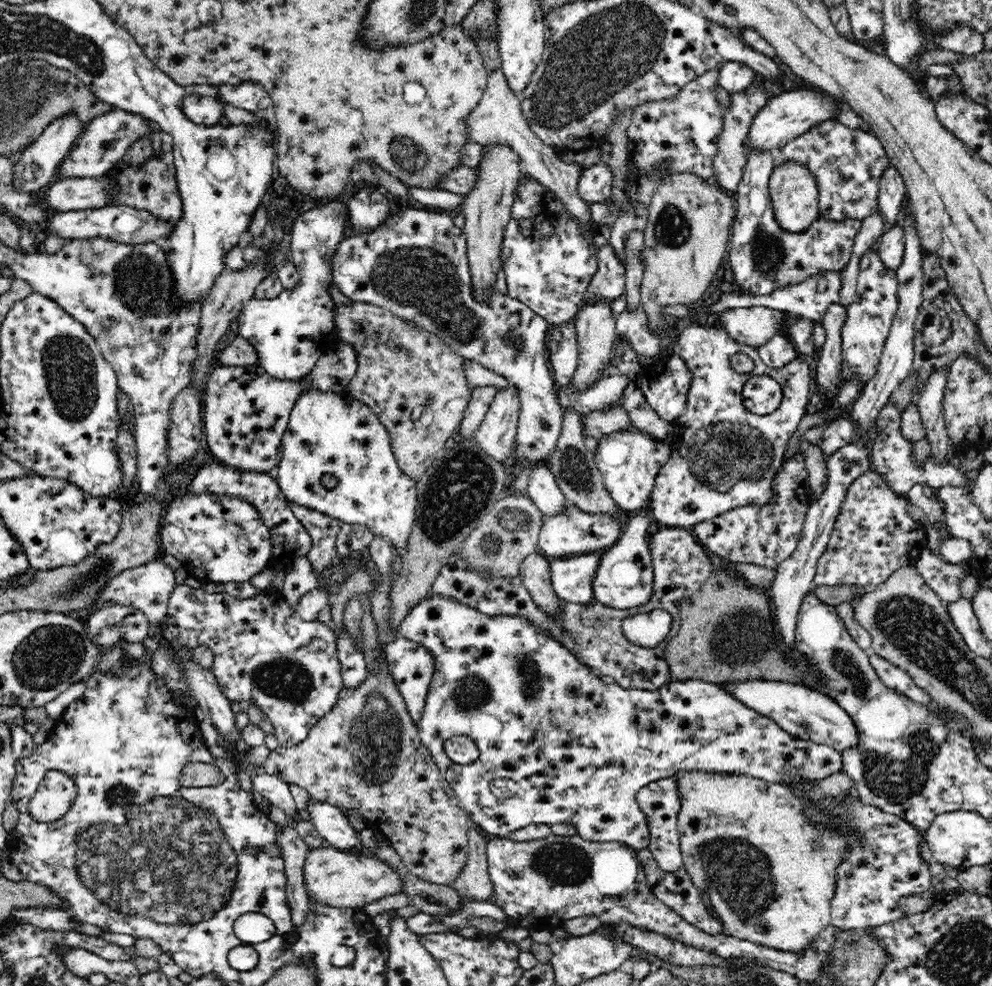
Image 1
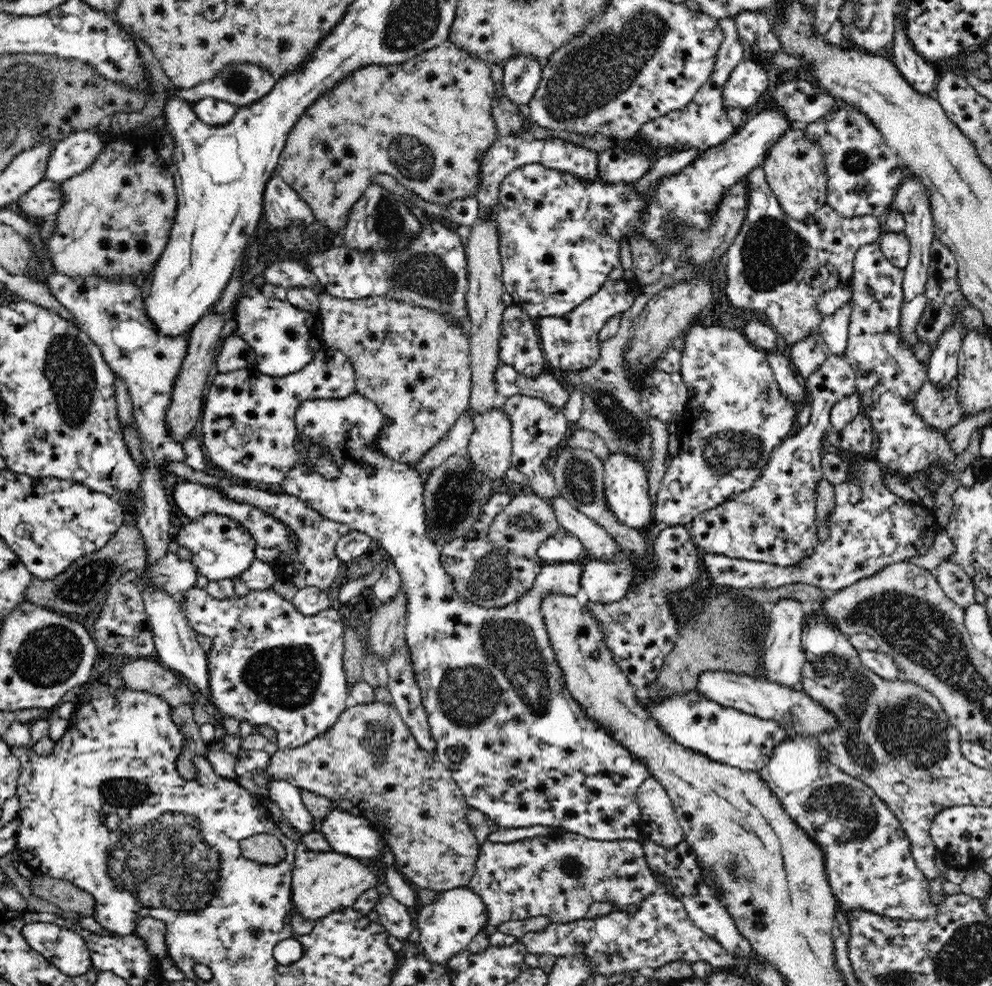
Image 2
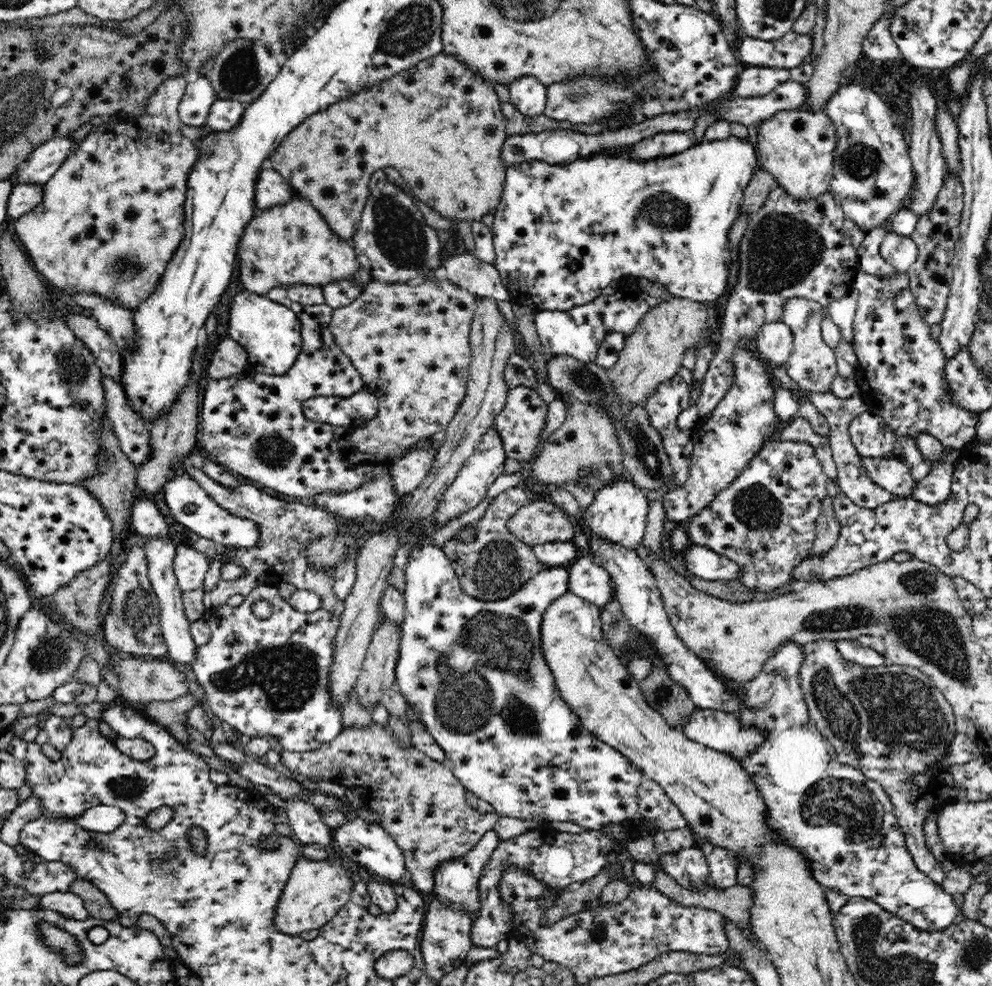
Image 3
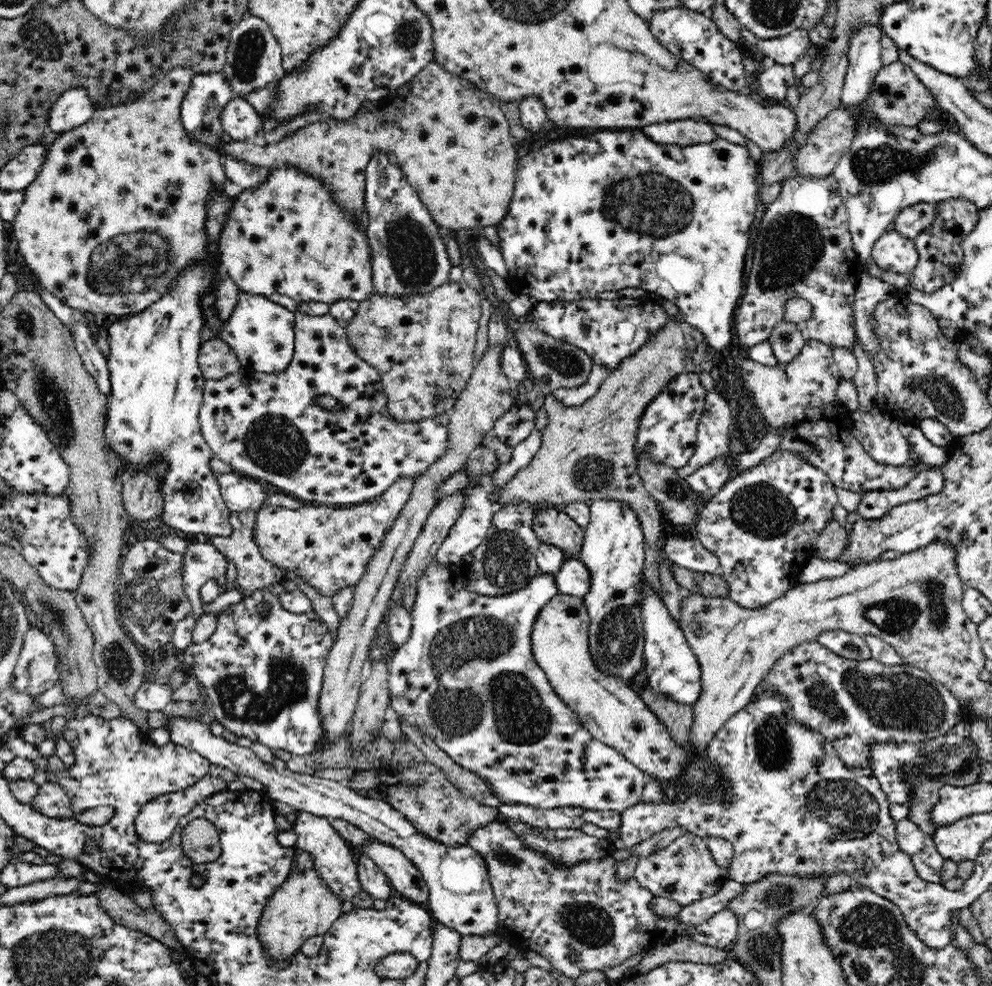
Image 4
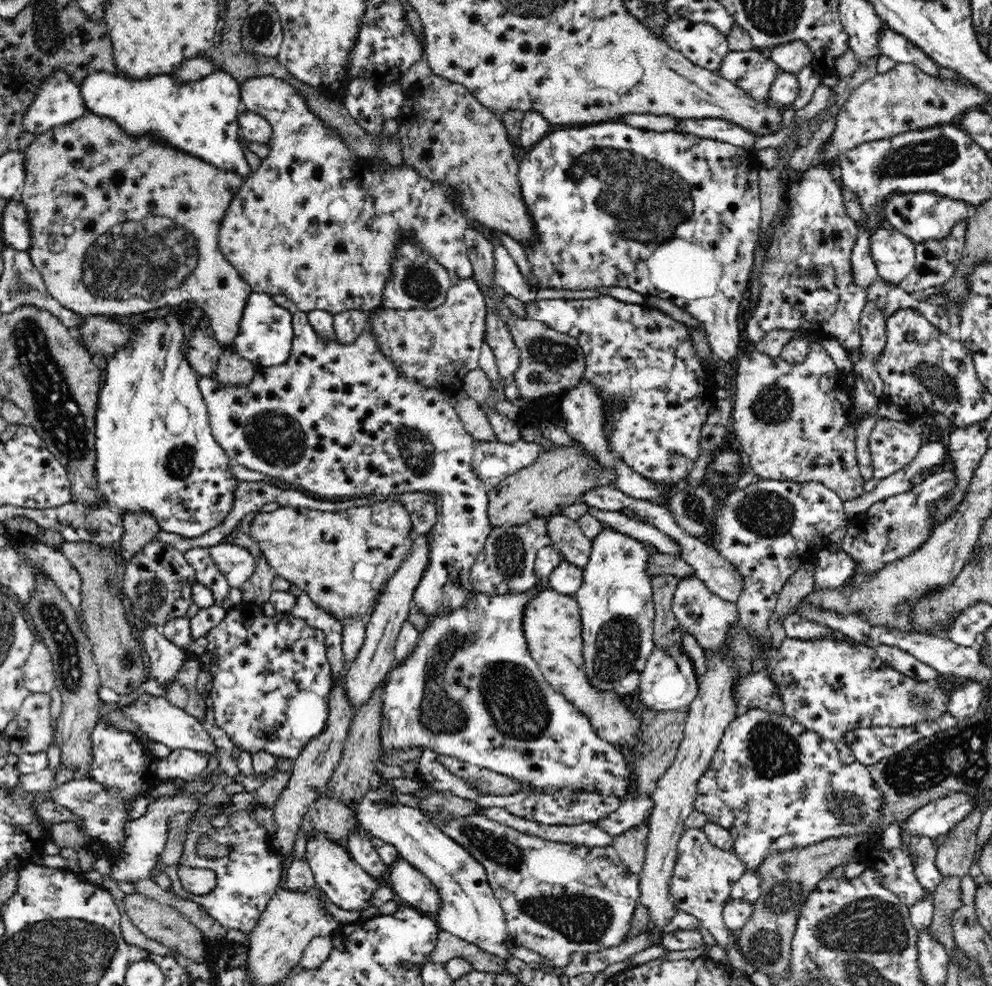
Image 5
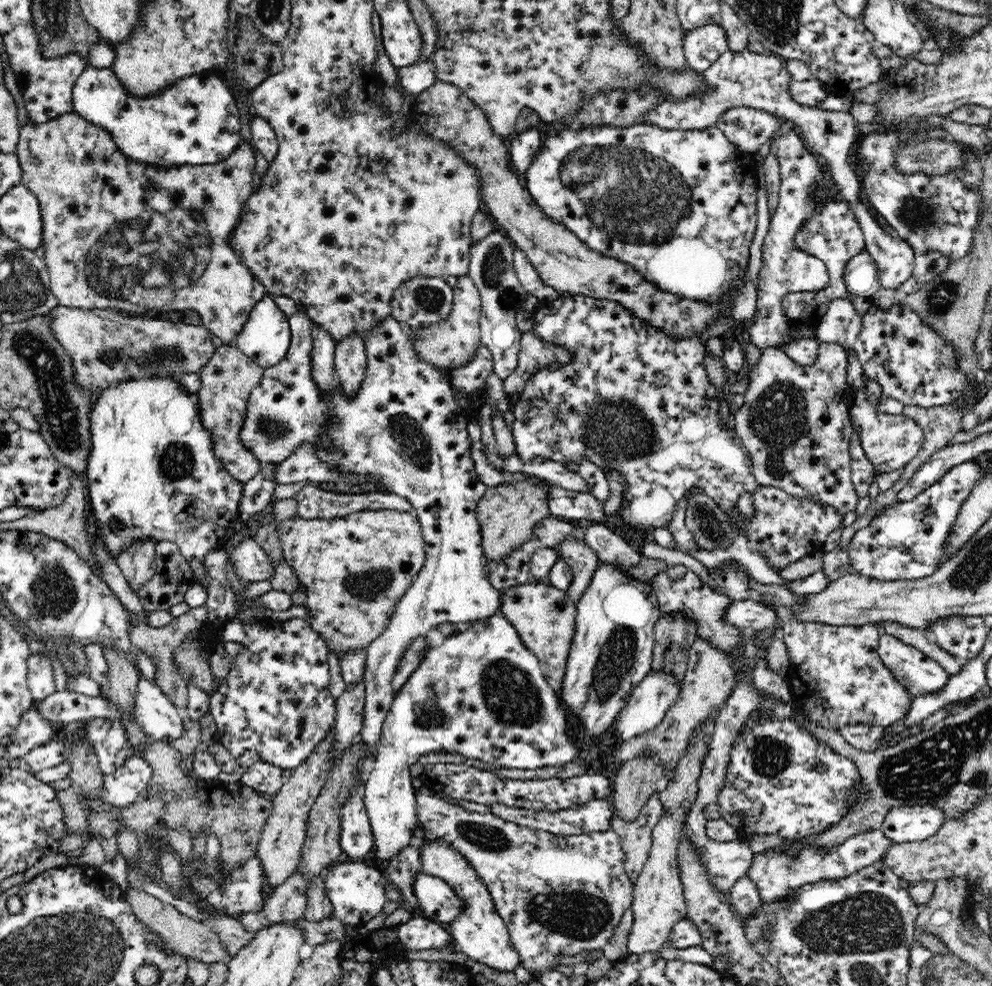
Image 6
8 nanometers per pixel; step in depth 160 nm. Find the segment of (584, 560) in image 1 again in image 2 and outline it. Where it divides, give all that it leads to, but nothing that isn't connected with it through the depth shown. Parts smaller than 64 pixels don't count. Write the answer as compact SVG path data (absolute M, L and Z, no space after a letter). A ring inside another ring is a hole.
M356 391L344 399L299 406L295 416L298 434L320 442L321 448L326 446L334 456L332 459L340 469L340 476L328 480L313 470L313 466L308 468L309 462L296 462L286 470L286 478L278 485L324 518L369 534L390 552L405 598L408 598L405 640L410 648L410 661L416 671L416 683L422 693L421 701L430 732L436 743L435 759L450 770L466 804L488 816L494 828L548 826L595 841L642 841L641 810L636 792L651 778L649 767L614 739L602 724L590 719L570 696L540 611L544 594L576 595L581 588L583 564L542 564L525 596L495 609L475 605L454 587L452 577L440 563L441 546L426 531L424 477L412 466L382 454L378 447L377 436L385 425L385 416L378 406ZM458 746L466 754L454 762L449 750Z

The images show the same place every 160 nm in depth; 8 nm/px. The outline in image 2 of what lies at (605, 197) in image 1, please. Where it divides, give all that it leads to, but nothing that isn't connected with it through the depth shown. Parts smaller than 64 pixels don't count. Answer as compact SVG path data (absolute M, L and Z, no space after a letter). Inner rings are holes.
M617 143L599 154L597 175L600 182L607 185L634 184L652 169L661 155L639 144L633 154L624 153L621 147L622 143Z

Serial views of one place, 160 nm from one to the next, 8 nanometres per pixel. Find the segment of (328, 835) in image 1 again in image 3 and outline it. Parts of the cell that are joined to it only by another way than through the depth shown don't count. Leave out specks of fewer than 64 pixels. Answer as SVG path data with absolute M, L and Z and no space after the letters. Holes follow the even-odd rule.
M348 817L344 826L332 829L332 838L337 850L340 850L344 858L353 862L355 866L367 866L376 874L392 880L393 884L400 883L411 886L402 850L380 824L370 824L363 818Z

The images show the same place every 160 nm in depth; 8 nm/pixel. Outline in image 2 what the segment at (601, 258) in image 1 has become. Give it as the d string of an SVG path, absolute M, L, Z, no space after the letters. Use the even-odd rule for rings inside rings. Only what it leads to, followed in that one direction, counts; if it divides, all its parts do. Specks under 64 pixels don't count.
M625 279L612 282L606 280L596 294L592 294L582 305L561 317L546 317L536 320L539 342L546 360L562 370L577 371L592 366L599 357L603 345L599 342L599 332L612 316L627 312L635 302L636 292L628 288Z

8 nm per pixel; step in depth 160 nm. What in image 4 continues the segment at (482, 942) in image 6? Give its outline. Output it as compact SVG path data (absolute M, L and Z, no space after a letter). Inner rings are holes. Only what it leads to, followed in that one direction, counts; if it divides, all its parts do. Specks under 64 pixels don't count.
M173 715L172 720L166 722L165 729L170 734L170 741L201 754L212 765L216 764L237 775L243 774L262 783L270 800L286 802L297 812L306 811L330 820L334 818L347 820L368 833L370 837L401 850L422 873L429 890L428 906L439 924L462 936L500 932L498 903L489 881L487 864L485 858L482 858L473 847L468 844L462 846L438 844L438 841L418 833L410 821L406 820L406 816L392 808L392 805L384 799L369 798L364 793L347 787L345 782L324 780L324 778L316 778L313 774L294 773L286 768L276 769L270 763L258 758L250 747L242 747L238 743L230 743L223 737L212 735L209 727L199 720Z

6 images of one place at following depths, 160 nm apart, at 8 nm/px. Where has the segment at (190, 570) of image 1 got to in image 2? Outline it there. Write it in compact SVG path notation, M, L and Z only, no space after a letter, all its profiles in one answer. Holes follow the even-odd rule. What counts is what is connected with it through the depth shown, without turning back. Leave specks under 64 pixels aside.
M204 514L190 520L190 524L178 532L178 542L194 552L192 563L196 565L198 574L206 576L209 582L237 578L256 559L257 543L254 542L253 535L240 522L226 514Z

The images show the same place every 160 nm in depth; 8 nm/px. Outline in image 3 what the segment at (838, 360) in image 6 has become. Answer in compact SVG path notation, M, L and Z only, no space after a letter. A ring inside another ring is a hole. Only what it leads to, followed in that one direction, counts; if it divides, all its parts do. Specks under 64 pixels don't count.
M790 298L781 318L781 321L787 324L794 333L792 354L788 356L784 364L786 373L801 390L808 390L814 394L830 392L830 382L838 375L834 349L824 342L821 333L823 316L824 308L816 302L802 298ZM900 456L893 458L861 458L871 481L897 497L913 498L913 488L917 483L910 473L910 467Z

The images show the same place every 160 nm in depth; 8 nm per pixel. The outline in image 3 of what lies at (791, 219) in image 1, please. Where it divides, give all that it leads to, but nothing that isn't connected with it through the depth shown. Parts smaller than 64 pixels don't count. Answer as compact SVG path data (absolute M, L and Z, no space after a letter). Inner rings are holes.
M781 110L752 127L760 167L796 202L813 201L830 189L834 173L834 150L838 137L830 117L809 110Z

